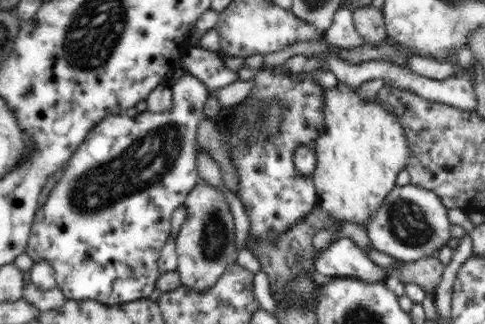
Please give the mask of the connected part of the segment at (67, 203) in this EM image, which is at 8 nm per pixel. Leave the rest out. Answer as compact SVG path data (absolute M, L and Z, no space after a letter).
M185 73L172 84L171 92L173 95L173 108L171 110L159 113L152 113L146 110L139 113L136 117L128 117L126 114L123 114L109 115L103 118L97 126L91 129L85 140L77 147L77 150L66 163L61 178L53 186L53 190L49 192L49 196L47 196L43 206L36 210L26 253L34 262L45 260L53 267L56 286L63 291L66 298L73 300L89 300L91 298L106 305L121 305L127 301L149 299L149 295L155 290L155 282L160 274L158 269L160 252L163 250L163 246L165 246L165 242L167 242L167 238L169 238L171 233L171 214L179 208L180 204L184 204L189 192L201 180L197 174L197 161L195 158L199 148L197 127L199 121L205 118L203 106L205 106L205 101L210 94L207 85L189 73Z

